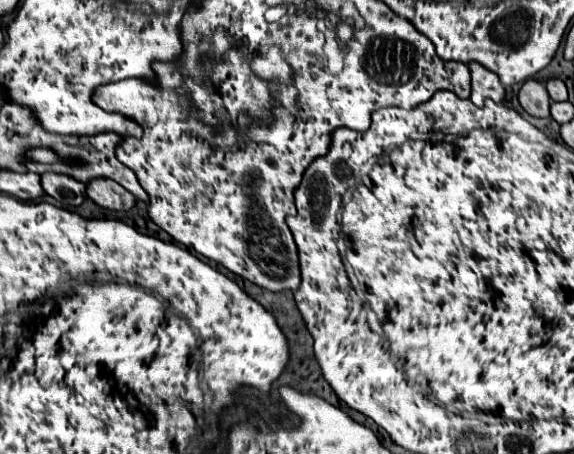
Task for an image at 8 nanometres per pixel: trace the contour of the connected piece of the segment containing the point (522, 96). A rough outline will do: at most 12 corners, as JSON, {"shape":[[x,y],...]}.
{"shape":[[528,79],[518,93],[524,111],[550,115],[550,95],[544,83]]}

